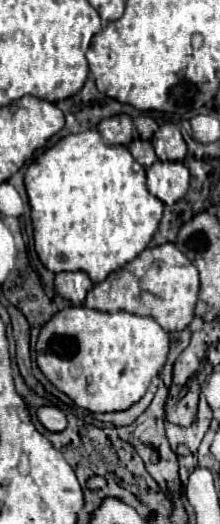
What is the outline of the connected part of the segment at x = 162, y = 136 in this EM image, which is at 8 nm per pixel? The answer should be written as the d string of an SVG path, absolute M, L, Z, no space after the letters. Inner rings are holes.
M166 123L154 134L152 145L161 161L182 161L187 155L187 144L177 125Z

